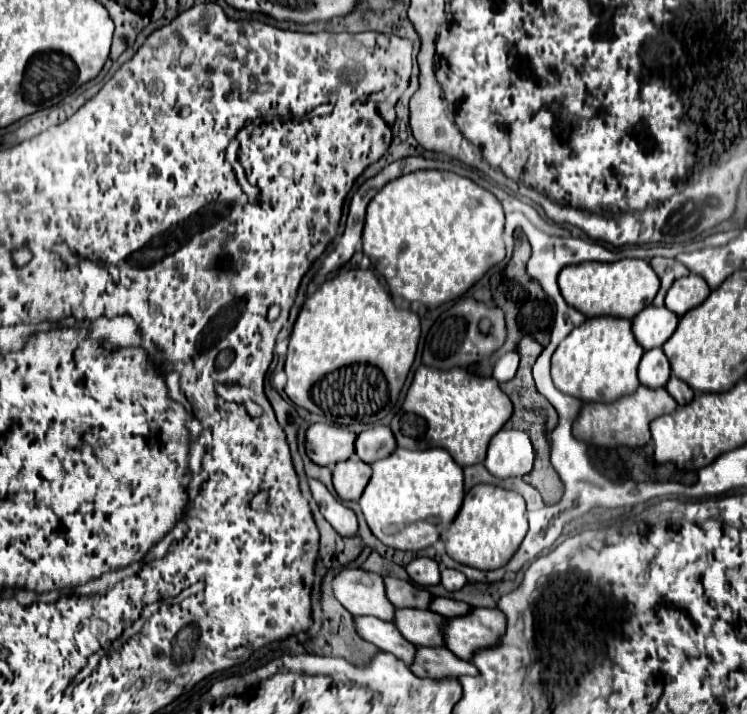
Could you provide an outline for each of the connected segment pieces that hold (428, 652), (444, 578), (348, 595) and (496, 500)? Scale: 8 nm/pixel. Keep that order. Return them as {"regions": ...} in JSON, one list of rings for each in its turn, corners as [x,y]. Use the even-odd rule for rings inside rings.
{"regions":[[[[418,647],[412,673],[428,679],[456,679],[462,675],[478,675],[478,669],[446,647]]],[[[442,567],[442,571],[440,571],[440,583],[442,583],[448,591],[458,591],[458,589],[464,587],[466,577],[464,577],[460,571],[456,571],[456,569],[446,569],[446,567]]],[[[342,569],[334,579],[336,599],[354,615],[374,615],[382,621],[394,621],[396,607],[388,601],[384,579],[364,569]]],[[[474,485],[464,497],[460,513],[442,533],[442,541],[446,545],[446,553],[454,561],[480,571],[492,571],[504,567],[512,559],[526,537],[526,531],[526,503],[520,495],[496,485]]]]}

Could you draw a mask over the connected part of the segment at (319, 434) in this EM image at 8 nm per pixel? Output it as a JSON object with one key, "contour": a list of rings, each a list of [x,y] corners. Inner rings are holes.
{"contour":[[[316,423],[306,433],[306,453],[316,465],[334,465],[354,453],[354,441],[352,431]]]}

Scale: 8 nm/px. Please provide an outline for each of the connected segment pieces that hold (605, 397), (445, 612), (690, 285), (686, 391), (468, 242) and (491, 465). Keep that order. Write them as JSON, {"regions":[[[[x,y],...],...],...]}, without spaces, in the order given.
{"regions":[[[[592,317],[576,327],[552,355],[552,381],[558,391],[582,401],[612,403],[640,387],[638,363],[644,349],[636,343],[630,321],[618,317]]],[[[436,597],[432,601],[432,607],[430,607],[434,613],[440,613],[442,617],[446,619],[452,619],[452,617],[460,617],[460,615],[466,615],[470,613],[470,605],[468,603],[462,603],[462,601],[454,601],[454,599],[442,599],[442,597]]],[[[686,275],[684,279],[678,279],[670,287],[666,295],[666,307],[674,311],[678,317],[682,317],[686,311],[704,303],[708,295],[710,295],[710,287],[706,285],[704,279],[700,279],[698,275]]],[[[670,377],[670,381],[666,383],[666,391],[676,399],[678,405],[690,403],[692,397],[694,397],[694,391],[686,383],[682,383],[680,379],[676,379],[676,377]]],[[[416,171],[390,181],[370,201],[364,225],[364,255],[386,279],[394,295],[406,301],[420,301],[428,309],[462,297],[490,267],[506,257],[504,247],[504,211],[500,201],[474,181],[450,171]]],[[[502,429],[498,431],[488,445],[486,469],[498,479],[522,477],[532,471],[534,447],[524,431]]]]}

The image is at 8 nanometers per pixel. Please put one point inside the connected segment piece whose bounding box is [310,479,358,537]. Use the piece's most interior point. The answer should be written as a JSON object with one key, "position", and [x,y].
{"position":[343,519]}

